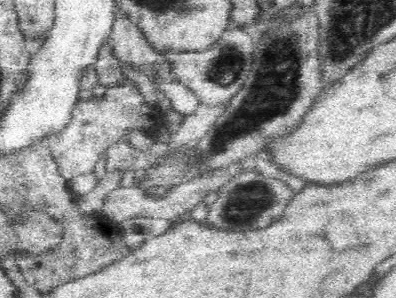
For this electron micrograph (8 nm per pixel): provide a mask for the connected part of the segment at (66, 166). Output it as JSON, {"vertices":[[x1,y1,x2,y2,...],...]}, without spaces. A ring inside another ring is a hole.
{"vertices":[[125,79,121,84,106,88,102,97,81,99,75,105,69,125,61,133,49,137,47,143,61,175,67,180,93,172,95,164,111,144,123,140,128,142,128,133,136,130,152,131,161,126,163,113,145,101,135,82]]}

